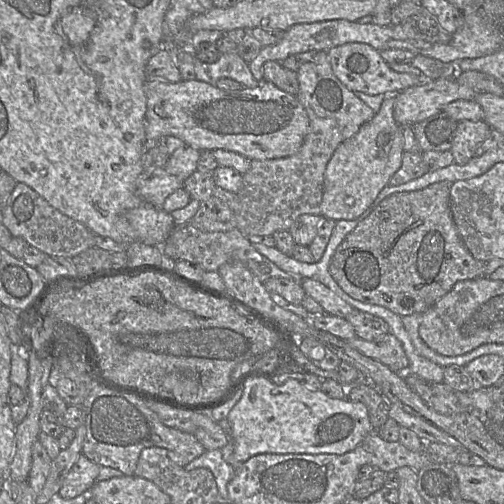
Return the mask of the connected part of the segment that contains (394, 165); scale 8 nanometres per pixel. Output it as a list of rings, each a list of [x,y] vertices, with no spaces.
[[[395,94],[388,95],[380,110],[363,124],[358,132],[341,143],[329,160],[325,175],[321,215],[338,220],[357,219],[374,202],[381,190],[389,185],[403,157],[402,127],[393,115]]]

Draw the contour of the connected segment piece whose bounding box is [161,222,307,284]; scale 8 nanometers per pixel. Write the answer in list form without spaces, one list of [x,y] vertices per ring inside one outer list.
[[[190,222],[178,224],[174,226],[164,244],[161,245],[161,249],[172,260],[186,260],[198,264],[206,272],[218,271],[219,267],[228,261],[240,261],[262,283],[271,277],[282,277],[297,280],[301,284],[301,278],[307,278],[280,269],[256,251],[249,239],[237,228],[225,232],[205,232],[197,229]]]

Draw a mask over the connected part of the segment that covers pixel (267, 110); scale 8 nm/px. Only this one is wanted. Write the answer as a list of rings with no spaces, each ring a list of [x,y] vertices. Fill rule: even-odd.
[[[194,79],[168,82],[147,80],[145,151],[163,136],[175,136],[197,150],[223,149],[252,160],[268,160],[294,155],[309,129],[309,117],[297,96],[279,89],[270,81],[255,88],[225,91]]]

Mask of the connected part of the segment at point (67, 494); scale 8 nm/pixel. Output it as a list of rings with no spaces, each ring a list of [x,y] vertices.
[[[80,454],[63,480],[59,495],[64,499],[72,499],[82,494],[88,494],[97,481],[100,466]]]

